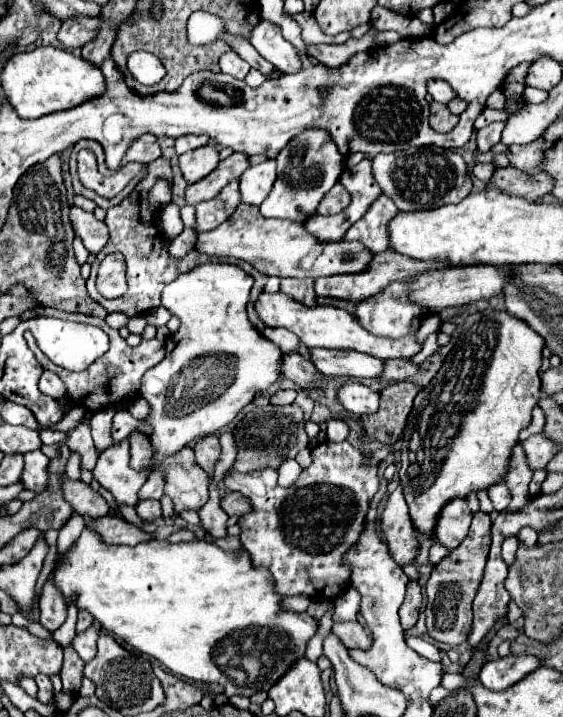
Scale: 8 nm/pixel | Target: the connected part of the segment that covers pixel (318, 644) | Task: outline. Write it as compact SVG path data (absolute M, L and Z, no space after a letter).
M320 628L320 634L316 634L316 636L308 642L308 646L306 646L306 658L308 658L310 662L316 662L316 660L322 656L322 636L324 636L324 634L328 634L328 630Z

